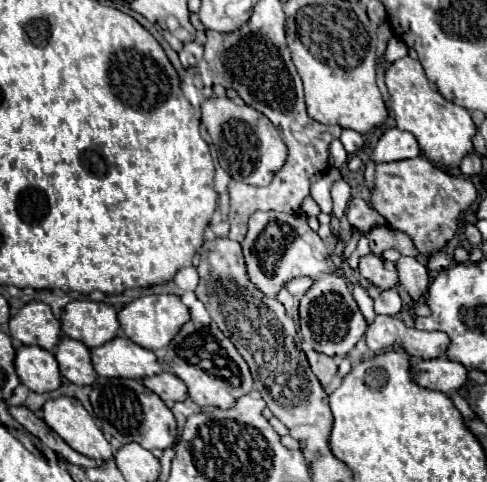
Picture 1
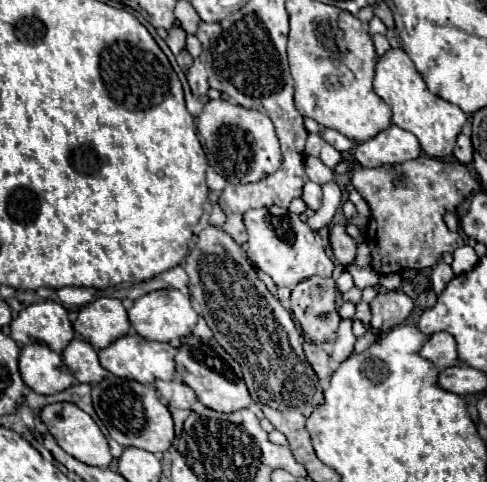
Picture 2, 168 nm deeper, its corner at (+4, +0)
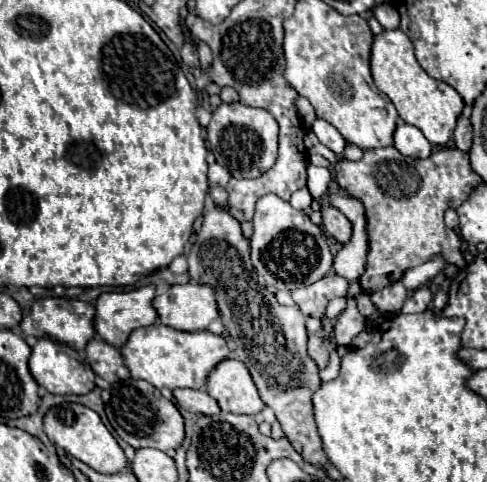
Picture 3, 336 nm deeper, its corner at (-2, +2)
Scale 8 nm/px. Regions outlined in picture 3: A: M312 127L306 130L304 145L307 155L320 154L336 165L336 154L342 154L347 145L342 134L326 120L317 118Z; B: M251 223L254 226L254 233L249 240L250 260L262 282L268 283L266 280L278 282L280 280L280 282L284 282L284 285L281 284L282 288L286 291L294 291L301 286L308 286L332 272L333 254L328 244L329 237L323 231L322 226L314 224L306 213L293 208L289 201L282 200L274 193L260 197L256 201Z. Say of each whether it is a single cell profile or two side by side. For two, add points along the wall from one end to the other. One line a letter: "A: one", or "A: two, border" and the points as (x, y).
A: two, border (308, 130), (322, 142), (335, 154)
B: one

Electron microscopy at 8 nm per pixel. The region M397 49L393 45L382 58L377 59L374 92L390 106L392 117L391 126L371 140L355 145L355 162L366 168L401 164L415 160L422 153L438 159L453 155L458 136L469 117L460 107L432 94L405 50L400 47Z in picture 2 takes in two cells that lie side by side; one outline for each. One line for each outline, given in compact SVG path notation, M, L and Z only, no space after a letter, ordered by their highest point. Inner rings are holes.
M393 45L382 58L377 59L374 92L390 106L391 123L418 138L422 153L438 159L453 155L458 136L469 116L460 107L432 94L405 50L400 47L397 49Z
M393 123L371 140L357 143L353 152L355 162L366 168L401 164L415 160L421 154L418 138Z

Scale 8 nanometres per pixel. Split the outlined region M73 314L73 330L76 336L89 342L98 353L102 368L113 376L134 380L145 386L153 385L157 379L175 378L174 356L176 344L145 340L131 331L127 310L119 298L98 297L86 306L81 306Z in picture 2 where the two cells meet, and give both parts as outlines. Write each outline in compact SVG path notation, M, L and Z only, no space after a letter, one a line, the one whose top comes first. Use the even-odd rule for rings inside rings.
M98 297L74 313L78 313L72 318L76 336L89 342L96 351L131 332L127 310L119 298Z
M131 331L112 342L107 348L97 350L97 353L98 360L107 373L148 386L153 385L157 379L173 380L175 378L176 351L176 344L145 340Z

